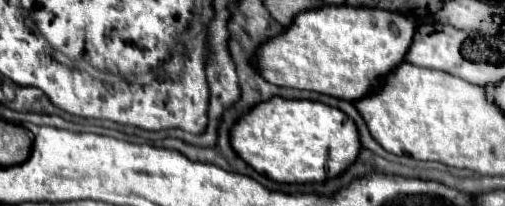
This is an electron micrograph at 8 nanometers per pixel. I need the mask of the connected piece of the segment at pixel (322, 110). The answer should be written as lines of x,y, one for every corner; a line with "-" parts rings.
281,97
263,101
255,105
249,115
241,117
241,121
231,129
231,145
237,155
243,157
245,163
249,163
257,173
277,183
325,183
327,179
345,173
345,169
355,163
361,151
359,131
353,119
347,117
341,109
317,101
291,101

